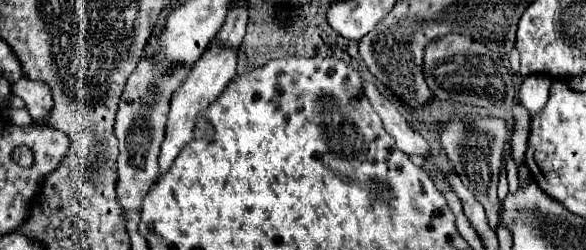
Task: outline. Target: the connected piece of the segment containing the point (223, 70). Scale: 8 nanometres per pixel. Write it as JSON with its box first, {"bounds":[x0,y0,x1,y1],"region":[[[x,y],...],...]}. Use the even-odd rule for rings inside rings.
{"bounds":[159,43,237,177],"region":[[[213,43],[195,63],[187,81],[173,93],[165,141],[161,145],[161,155],[159,155],[159,177],[165,175],[165,171],[169,171],[177,155],[189,145],[189,141],[193,141],[193,129],[195,129],[197,115],[205,111],[205,107],[209,107],[223,93],[223,87],[227,87],[229,81],[235,77],[235,67],[237,67],[237,51],[225,49],[219,43]]]}

